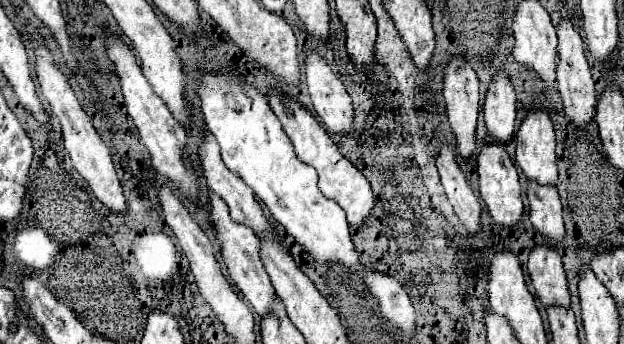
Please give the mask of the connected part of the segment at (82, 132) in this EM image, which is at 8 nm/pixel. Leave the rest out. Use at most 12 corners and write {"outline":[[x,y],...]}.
{"outline":[[38,38],[40,92],[94,196],[128,206],[110,150]]}

